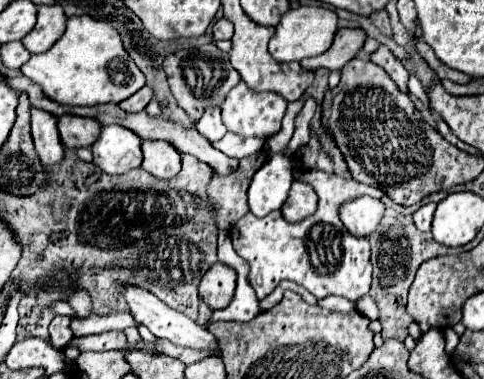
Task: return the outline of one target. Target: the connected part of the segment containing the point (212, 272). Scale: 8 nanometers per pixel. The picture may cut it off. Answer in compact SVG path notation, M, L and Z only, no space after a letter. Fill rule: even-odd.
M217 262L213 264L205 276L201 278L199 284L199 296L201 300L211 308L211 310L219 310L225 308L235 292L235 280L237 274L233 268Z

